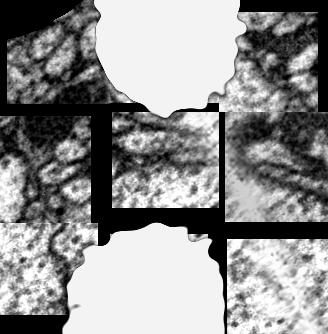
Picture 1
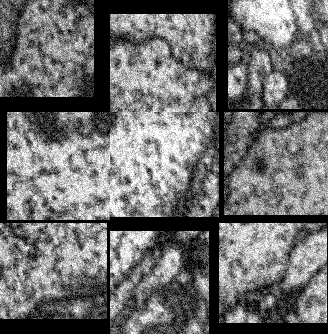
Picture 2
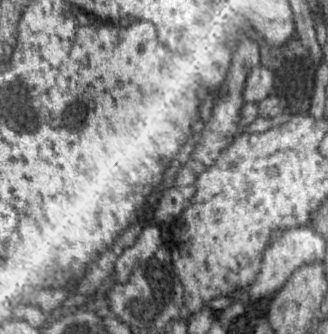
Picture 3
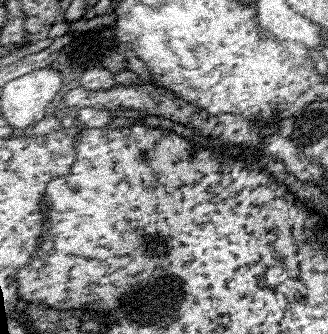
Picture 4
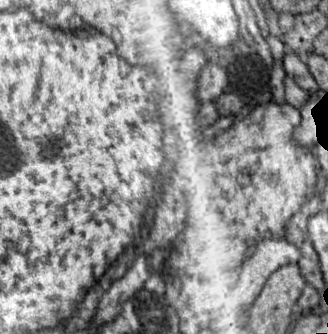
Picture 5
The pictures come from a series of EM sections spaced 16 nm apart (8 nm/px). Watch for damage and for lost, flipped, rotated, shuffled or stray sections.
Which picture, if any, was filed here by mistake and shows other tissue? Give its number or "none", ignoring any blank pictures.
none

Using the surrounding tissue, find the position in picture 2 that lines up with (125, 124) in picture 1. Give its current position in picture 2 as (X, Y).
(263, 117)

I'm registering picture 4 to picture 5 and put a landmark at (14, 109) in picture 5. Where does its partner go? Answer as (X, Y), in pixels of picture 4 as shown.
(111, 281)

